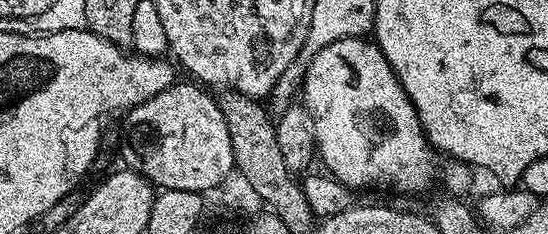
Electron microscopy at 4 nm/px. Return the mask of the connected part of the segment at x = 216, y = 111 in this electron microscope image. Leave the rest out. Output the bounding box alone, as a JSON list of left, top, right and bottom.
[119,83,235,194]

